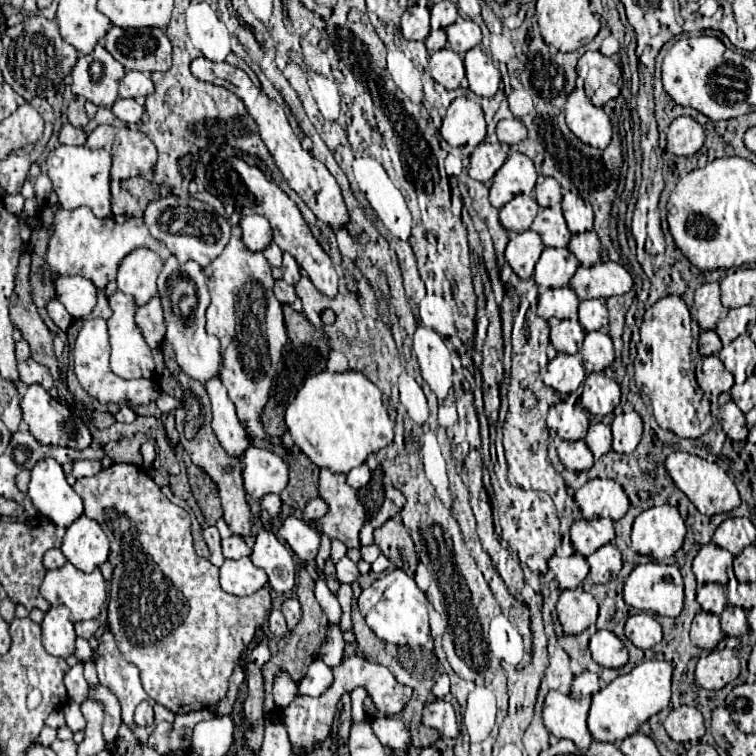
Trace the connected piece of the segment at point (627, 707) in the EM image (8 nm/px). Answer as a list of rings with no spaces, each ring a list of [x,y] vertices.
[[[648,660],[636,666],[630,674],[618,676],[606,688],[592,696],[588,728],[594,740],[598,742],[612,742],[620,744],[624,738],[632,736],[642,722],[650,716],[658,714],[660,710],[668,708],[670,704],[670,678],[672,666],[664,660]]]

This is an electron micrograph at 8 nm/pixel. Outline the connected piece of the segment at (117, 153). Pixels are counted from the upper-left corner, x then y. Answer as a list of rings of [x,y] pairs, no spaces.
[[[98,126],[88,134],[88,148],[104,148],[112,156],[112,180],[132,178],[136,174],[150,176],[156,166],[156,146],[140,130],[128,126]]]

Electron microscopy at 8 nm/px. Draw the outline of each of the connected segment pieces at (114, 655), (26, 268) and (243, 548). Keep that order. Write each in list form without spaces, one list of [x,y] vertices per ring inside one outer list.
[[[104,630],[104,634],[98,638],[98,676],[102,686],[106,686],[122,706],[122,722],[138,736],[140,742],[146,742],[150,728],[138,728],[134,724],[134,708],[148,698],[142,687],[140,671],[134,664],[124,662],[122,654],[114,642],[114,636],[110,630]]]
[[[24,250],[18,262],[16,280],[14,280],[14,294],[10,298],[10,318],[14,326],[22,332],[24,340],[30,344],[32,358],[44,366],[50,368],[50,372],[58,374],[58,362],[52,348],[52,332],[42,322],[28,286],[28,274],[30,274],[30,254]]]
[[[232,534],[230,538],[222,540],[222,550],[224,550],[224,558],[244,558],[244,556],[250,556],[250,546],[246,544],[246,540],[242,536],[236,536]]]

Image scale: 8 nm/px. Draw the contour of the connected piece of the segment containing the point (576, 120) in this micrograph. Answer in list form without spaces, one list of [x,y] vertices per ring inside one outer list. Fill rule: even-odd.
[[[582,84],[566,100],[566,124],[588,146],[606,148],[612,138],[610,118],[584,94]]]

